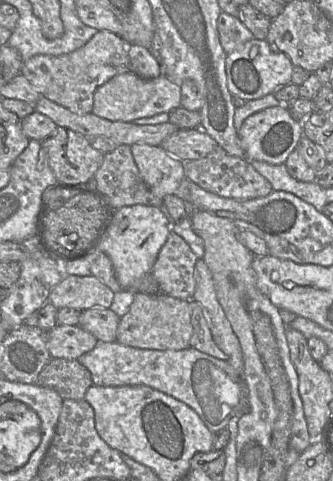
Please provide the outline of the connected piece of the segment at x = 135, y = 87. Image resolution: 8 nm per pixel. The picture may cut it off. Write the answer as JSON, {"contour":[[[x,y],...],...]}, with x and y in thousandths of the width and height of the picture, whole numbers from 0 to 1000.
{"contour":[[[396,150],[369,152],[330,164],[288,185],[279,200],[276,235],[330,252],[399,254],[408,247],[456,243],[544,220],[544,183],[498,156],[432,164]]]}

